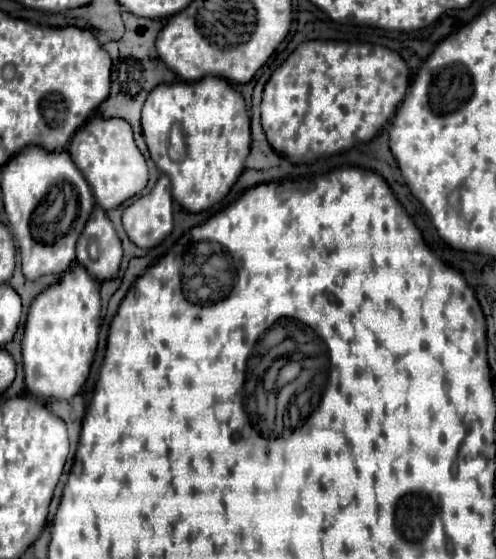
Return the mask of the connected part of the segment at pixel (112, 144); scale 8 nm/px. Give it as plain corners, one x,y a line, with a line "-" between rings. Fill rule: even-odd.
92,117
88,119
70,139
68,153
74,159
76,167
82,171
82,175
88,179
94,199
104,207
106,211
120,205
122,201
142,193
142,189
148,183
148,165
144,155
134,143
132,127
126,119
120,117

